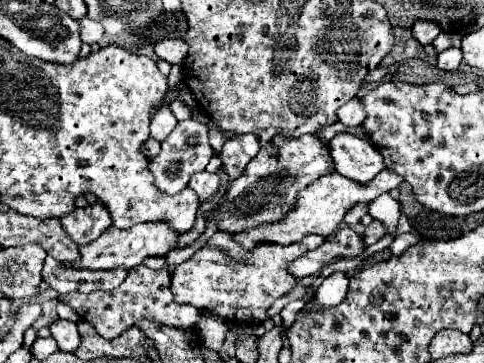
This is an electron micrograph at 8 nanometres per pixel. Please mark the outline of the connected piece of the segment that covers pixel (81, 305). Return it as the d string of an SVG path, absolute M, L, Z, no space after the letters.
M144 264L138 268L128 270L128 276L122 284L110 292L96 290L96 292L78 292L74 296L60 296L60 300L66 300L80 316L82 320L94 324L96 332L104 338L118 338L124 330L132 328L138 320L149 319L162 325L175 328L194 328L200 320L200 310L186 304L176 304L170 296L170 274L166 268L162 270L150 270Z

